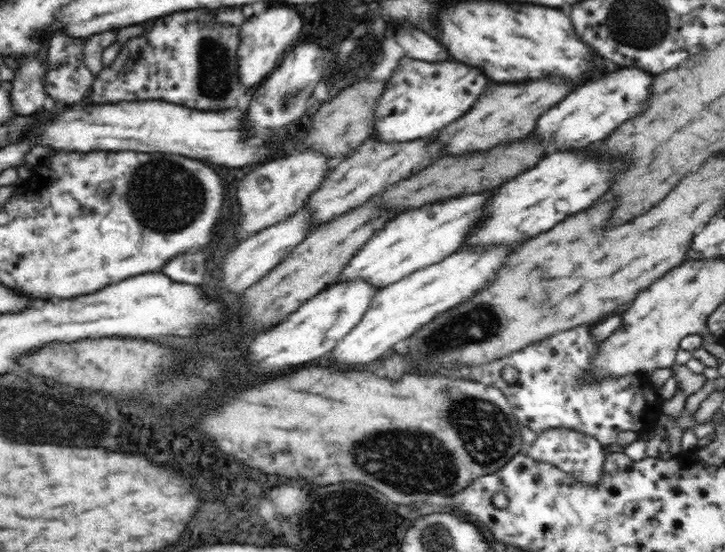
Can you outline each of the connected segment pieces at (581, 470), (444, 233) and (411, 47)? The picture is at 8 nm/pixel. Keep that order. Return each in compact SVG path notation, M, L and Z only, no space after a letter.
M554 427L539 432L527 453L532 459L548 461L560 467L562 471L574 475L578 481L582 481L582 485L595 484L596 487L601 480L603 473L601 470L606 454L602 443L596 437L566 427Z
M480 194L440 200L438 203L414 208L412 212L398 214L351 256L339 272L336 283L363 280L372 287L383 289L413 272L438 264L448 256L448 252L452 252L452 248L456 248L456 240L460 240L460 228L464 228L464 220L468 220L468 212L472 212L476 204L480 204Z
M412 32L412 36L400 36L398 44L404 48L404 52L410 58L416 58L416 60L425 60L432 63L452 60L448 50L424 32Z

